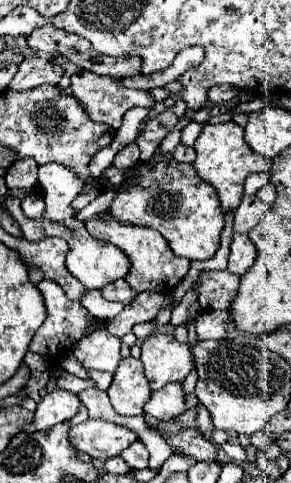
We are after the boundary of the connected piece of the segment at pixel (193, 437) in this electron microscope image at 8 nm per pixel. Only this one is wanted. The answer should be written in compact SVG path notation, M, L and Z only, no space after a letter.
M189 408L175 420L171 420L181 426L181 432L177 434L165 434L159 428L155 428L165 442L173 448L173 452L179 452L183 456L191 456L197 462L217 462L217 444L205 440L199 434L199 424L197 424L197 408Z

